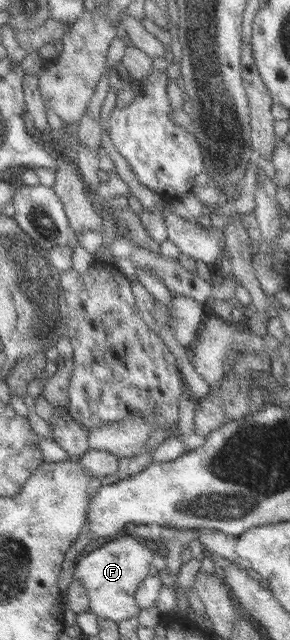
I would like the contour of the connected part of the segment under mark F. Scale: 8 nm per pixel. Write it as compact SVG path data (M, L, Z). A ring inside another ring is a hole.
M122 533L96 550L87 554L82 553L75 561L71 577L83 584L89 603L89 612L97 619L109 620L116 624L135 619L139 611L133 594L149 574L152 555L151 550L145 545L139 544Z

